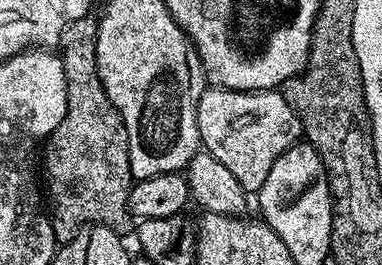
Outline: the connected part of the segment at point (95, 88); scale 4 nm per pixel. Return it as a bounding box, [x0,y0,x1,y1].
[43,17,135,244]

